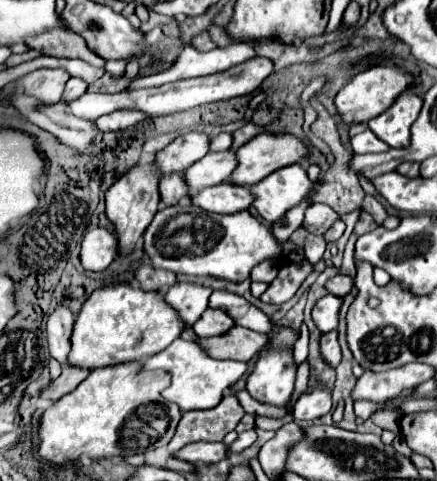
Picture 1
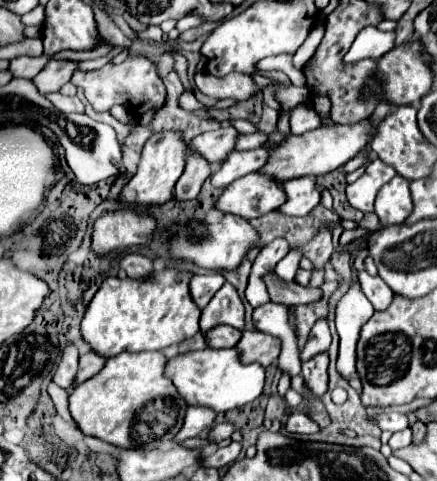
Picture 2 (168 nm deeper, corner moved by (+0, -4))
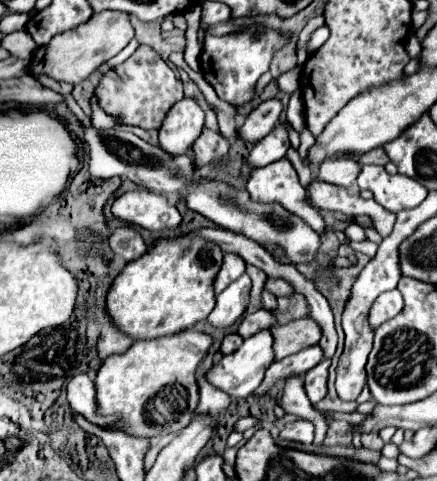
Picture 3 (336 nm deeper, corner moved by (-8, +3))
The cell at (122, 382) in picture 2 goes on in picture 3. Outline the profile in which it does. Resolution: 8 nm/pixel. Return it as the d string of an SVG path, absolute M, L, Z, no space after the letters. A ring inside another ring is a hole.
M188 328L180 334L158 338L158 340L138 340L124 354L108 356L102 362L94 382L100 416L120 416L120 420L116 420L116 430L124 430L134 436L160 438L170 432L178 434L192 422L192 412L198 404L196 368L210 346L212 346L212 338L208 334Z

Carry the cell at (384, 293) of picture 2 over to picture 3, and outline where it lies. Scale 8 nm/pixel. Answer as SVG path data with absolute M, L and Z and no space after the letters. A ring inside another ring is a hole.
M396 288L380 294L376 298L372 310L370 310L370 326L376 328L382 322L394 318L402 310L402 306L404 306L404 302L402 302L402 296L400 296L400 292Z

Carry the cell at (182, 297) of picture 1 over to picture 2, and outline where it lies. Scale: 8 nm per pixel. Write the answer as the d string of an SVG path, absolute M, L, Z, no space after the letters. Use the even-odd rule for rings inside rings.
M208 273L208 275L194 275L190 281L190 293L192 299L200 309L208 305L208 301L214 297L214 293L226 283L222 273Z

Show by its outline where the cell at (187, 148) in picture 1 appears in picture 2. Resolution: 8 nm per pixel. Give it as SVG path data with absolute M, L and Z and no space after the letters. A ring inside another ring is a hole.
M220 127L216 131L198 135L190 143L190 149L200 151L210 163L220 163L228 157L228 153L234 151L236 139L238 139L238 131L234 127Z

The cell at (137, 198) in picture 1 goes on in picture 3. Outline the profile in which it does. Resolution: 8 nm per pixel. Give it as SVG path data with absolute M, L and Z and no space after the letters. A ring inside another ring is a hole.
M194 100L176 102L164 124L160 126L160 148L172 152L172 156L182 156L192 150L192 144L204 128L204 112Z

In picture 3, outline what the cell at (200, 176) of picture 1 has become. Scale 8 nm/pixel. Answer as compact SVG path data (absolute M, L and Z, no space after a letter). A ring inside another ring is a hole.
M276 126L268 136L264 136L260 142L254 144L254 148L250 150L250 156L246 158L246 164L250 164L250 168L260 168L270 162L276 162L286 156L288 146L290 146L290 140L288 140L286 128Z

